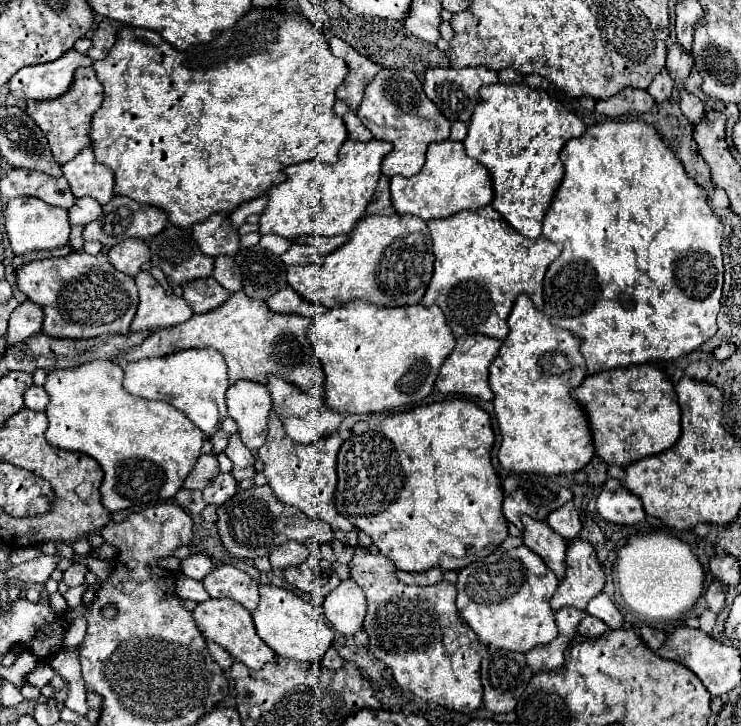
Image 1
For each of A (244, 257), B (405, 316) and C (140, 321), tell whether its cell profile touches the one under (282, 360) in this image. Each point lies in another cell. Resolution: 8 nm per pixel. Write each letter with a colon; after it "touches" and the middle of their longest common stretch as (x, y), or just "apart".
A: touches (251, 297)
B: touches (313, 356)
C: touches (173, 325)

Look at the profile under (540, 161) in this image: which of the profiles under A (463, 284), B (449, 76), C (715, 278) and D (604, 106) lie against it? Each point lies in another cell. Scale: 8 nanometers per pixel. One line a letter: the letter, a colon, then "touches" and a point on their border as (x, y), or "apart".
A: touches (511, 225)
B: touches (478, 98)
C: touches (563, 175)
D: apart

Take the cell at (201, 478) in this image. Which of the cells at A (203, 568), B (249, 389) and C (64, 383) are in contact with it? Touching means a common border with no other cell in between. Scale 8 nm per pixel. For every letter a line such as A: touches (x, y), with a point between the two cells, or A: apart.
A: apart
B: apart
C: touches (191, 470)

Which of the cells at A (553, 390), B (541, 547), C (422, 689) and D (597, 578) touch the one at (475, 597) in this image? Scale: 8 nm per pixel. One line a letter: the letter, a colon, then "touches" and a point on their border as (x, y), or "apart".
A: apart
B: touches (542, 559)
C: touches (465, 621)
D: touches (552, 596)

